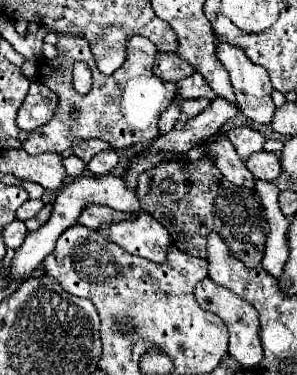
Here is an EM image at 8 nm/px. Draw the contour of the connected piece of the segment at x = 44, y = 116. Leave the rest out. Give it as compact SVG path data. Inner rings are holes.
M34 80L18 110L16 126L20 130L30 132L30 130L46 124L52 118L56 106L58 106L58 96L50 88L44 88L44 86L36 84L36 80Z

